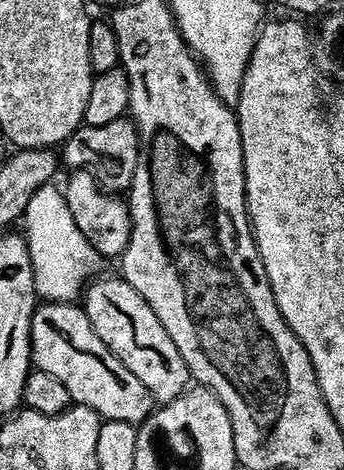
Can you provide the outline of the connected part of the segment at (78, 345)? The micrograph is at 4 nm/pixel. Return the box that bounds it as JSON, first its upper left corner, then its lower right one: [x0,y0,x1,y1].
[31,302,153,426]

